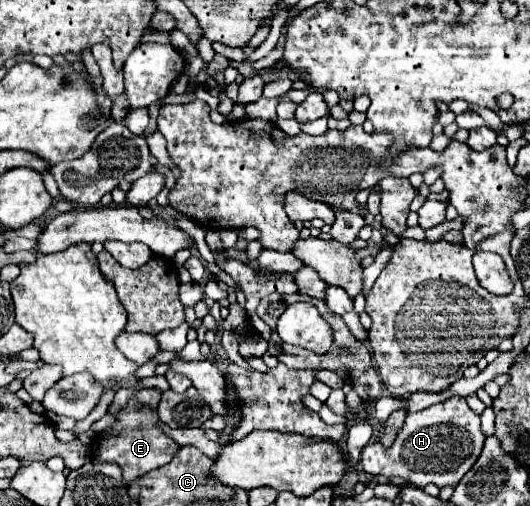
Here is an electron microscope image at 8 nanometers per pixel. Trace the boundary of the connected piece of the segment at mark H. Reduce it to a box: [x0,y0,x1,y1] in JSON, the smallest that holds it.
[360,396,486,488]

